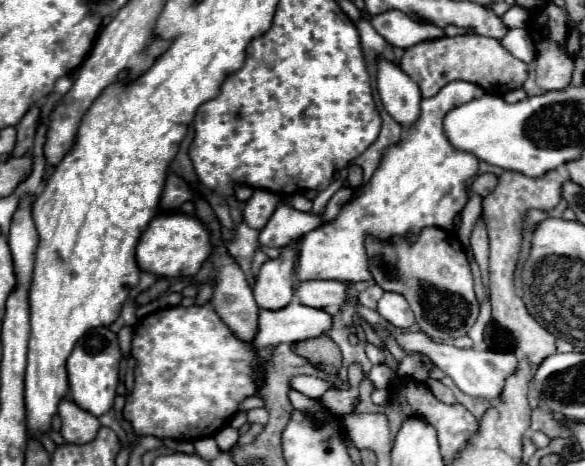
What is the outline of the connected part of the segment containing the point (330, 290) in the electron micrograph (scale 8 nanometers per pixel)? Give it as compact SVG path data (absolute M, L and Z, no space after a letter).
M306 280L296 282L296 298L300 304L336 314L346 298L346 286L336 280Z

